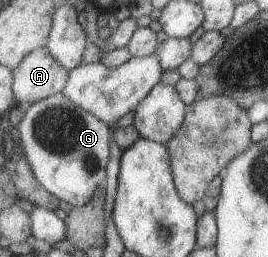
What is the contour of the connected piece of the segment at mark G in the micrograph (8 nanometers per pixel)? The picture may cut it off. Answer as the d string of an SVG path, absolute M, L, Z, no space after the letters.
M58 93L30 106L20 124L21 140L36 179L73 207L88 204L107 179L113 129L102 119Z

